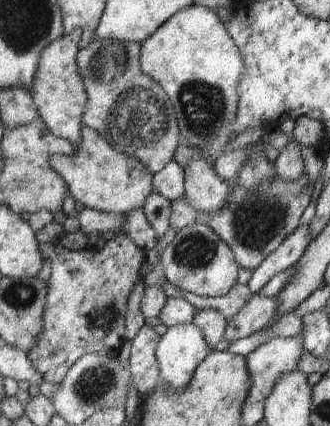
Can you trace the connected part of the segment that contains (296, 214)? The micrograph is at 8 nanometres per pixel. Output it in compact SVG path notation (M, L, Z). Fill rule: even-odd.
M305 172L294 180L284 180L279 174L275 173L270 180L261 180L254 190L241 187L237 181L233 181L231 185L233 185L232 190L226 197L226 202L222 205L222 208L209 212L207 215L190 206L185 195L177 198L174 202L171 202L169 225L171 228L181 231L181 229L193 224L207 224L231 248L237 265L243 267L243 269L254 271L270 253L273 253L285 241L288 235L291 235L299 227L301 216L310 204L314 182L309 179Z

